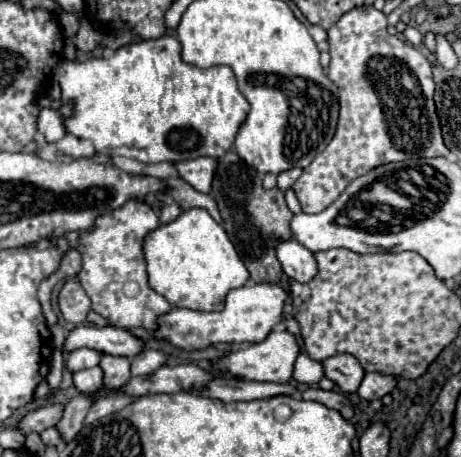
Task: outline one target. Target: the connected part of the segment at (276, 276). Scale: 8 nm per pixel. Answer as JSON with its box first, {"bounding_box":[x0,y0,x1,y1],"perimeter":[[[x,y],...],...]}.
{"bounding_box":[210,152,292,284],"perimeter":[[[228,152],[218,160],[218,170],[214,176],[212,192],[210,192],[220,208],[224,230],[228,232],[232,244],[236,246],[240,258],[244,260],[252,282],[272,282],[278,284],[282,280],[282,268],[276,258],[276,244],[290,240],[290,220],[292,212],[286,206],[284,192],[280,188],[272,188],[264,192],[262,176],[252,166],[248,166],[236,152]]]}

